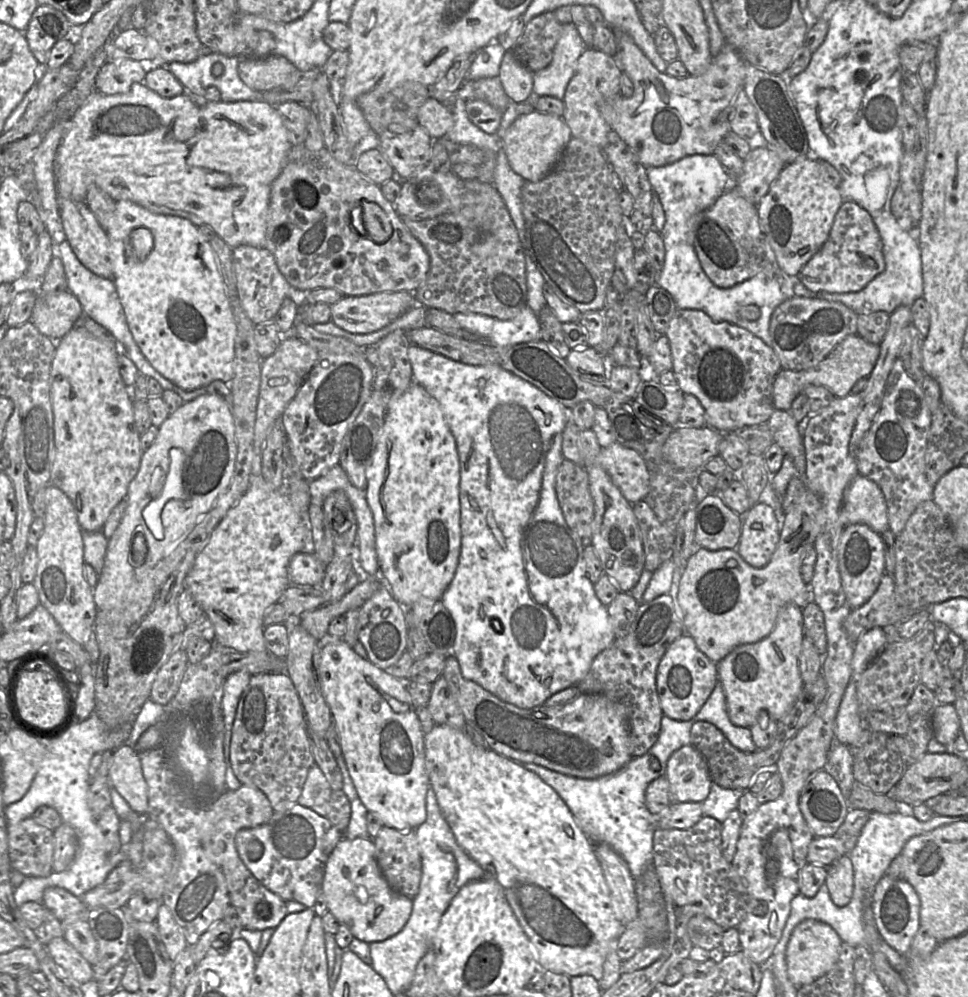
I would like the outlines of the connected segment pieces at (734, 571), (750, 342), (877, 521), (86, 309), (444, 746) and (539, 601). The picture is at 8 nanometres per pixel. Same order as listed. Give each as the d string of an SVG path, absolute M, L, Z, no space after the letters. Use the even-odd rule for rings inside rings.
M809 489L801 496L798 502L788 511L786 511L783 519L781 519L781 535L778 546L770 560L770 562L763 568L754 568L750 566L737 552L737 549L722 549L718 551L710 551L702 547L696 547L694 553L687 562L687 565L683 571L682 577L679 581L679 588L674 589L671 593L676 601L677 607L680 611L680 617L684 625L685 634L689 634L695 641L697 647L713 662L719 663L725 658L730 652L736 647L752 644L766 638L774 629L780 610L787 604L794 604L803 609L809 600L804 599L804 592L809 592L808 585L806 584L801 576L801 565L805 552L814 546L815 540L819 533L822 531L825 524L825 513L822 509L822 503L819 497ZM730 559L737 561L737 566L729 568L727 562Z
M677 309L664 334L670 342L673 372L679 389L694 395L705 410L706 425L721 433L767 423L774 412L773 384L782 370L774 349L750 331L726 321L716 322L704 311Z
M857 475L844 493L839 522L844 527L865 524L880 535L887 530L887 505L879 486L868 478Z
M66 240L57 246L56 254L63 262L67 278L67 289L79 300L84 314L103 326L115 338L122 353L125 353L132 360L141 374L148 378L154 378L161 385L163 390L172 390L176 392L182 398L184 403L190 402L207 393L205 388L199 388L192 391L183 390L163 377L151 366L132 337L113 280L103 278L88 270L78 260L70 244Z
M435 725L430 732L424 735L424 749L430 787L436 794L441 812L458 845L482 867L488 876L493 877L502 887L509 905L535 951L539 970L550 970L569 977L591 975L599 981L603 976L605 958L610 949L616 949L624 926L613 912L610 891L594 845L579 827L567 805L536 773L524 768L518 762L496 753L490 748L477 746L463 730L448 725Z
M415 344L409 347L408 356L413 382L421 385L437 400L455 437L460 459L461 555L455 575L441 597L456 625L452 654L457 658L465 679L476 682L500 700L521 709L541 706L558 691L577 685L588 673L594 658L615 639L606 606L597 598L594 584L587 576L583 555L584 540L566 523L555 491L557 470L564 459L562 434L570 419L570 409L531 383L497 366L464 364Z

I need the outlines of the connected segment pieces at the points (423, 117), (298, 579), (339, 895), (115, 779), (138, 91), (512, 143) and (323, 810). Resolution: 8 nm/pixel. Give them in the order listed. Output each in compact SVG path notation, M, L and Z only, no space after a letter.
M431 96L419 108L417 121L434 140L444 138L454 125L452 112Z
M298 552L288 565L290 585L320 586L326 572L326 566L314 553Z
M342 838L336 844L325 864L321 893L338 922L349 927L353 937L368 944L400 932L413 908L413 898L397 893L389 886L377 863L375 845L370 838Z
M124 744L114 750L108 780L133 811L148 816L148 787L135 748Z
M144 82L132 84L128 92L124 94L104 95L96 89L69 121L62 142L55 154L56 191L61 197L76 202L85 202L88 188L95 185L115 202L128 200L156 214L179 216L188 219L195 226L207 225L232 249L239 245L264 248L271 186L281 173L291 147L276 106L266 101L207 102L203 98L195 98L187 91L173 98L164 98L149 89Z
M532 111L518 117L500 139L512 170L525 181L538 182L554 168L571 138L562 117Z
M314 764L308 771L297 803L310 808L322 817L326 817L329 812L331 792L330 784L325 775L319 766Z

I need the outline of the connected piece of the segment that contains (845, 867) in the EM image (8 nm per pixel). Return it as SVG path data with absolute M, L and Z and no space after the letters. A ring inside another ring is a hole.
M849 855L842 856L827 868L825 884L831 901L838 907L849 903L853 894L853 866Z

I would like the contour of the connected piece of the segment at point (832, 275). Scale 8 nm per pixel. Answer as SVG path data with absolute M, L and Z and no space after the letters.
M844 199L821 249L798 274L799 281L812 292L848 293L862 290L885 269L883 244L870 214L851 199Z

